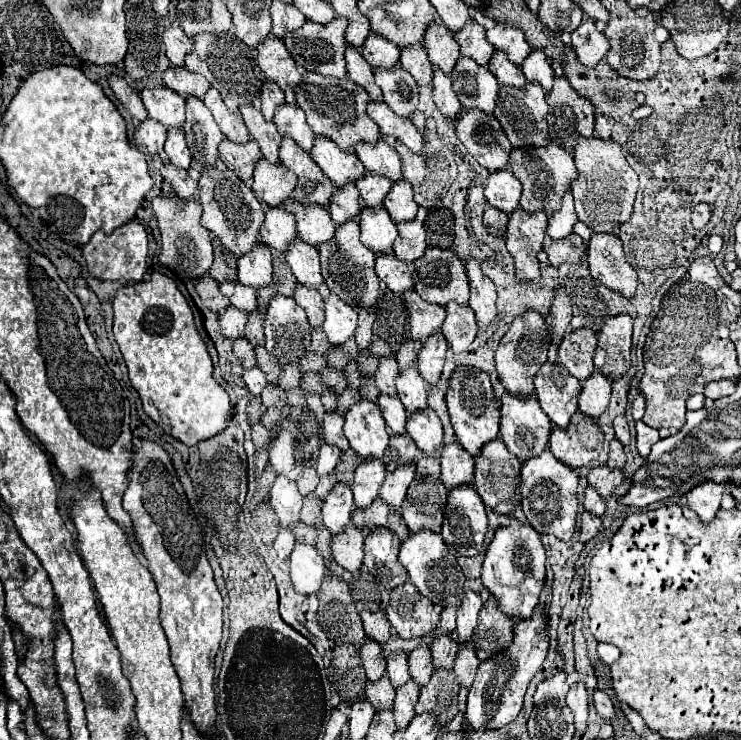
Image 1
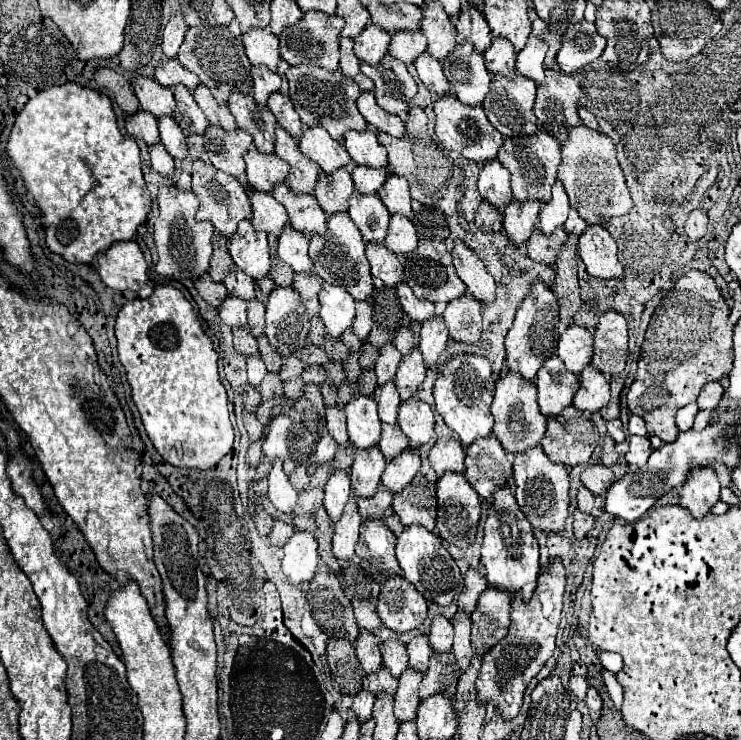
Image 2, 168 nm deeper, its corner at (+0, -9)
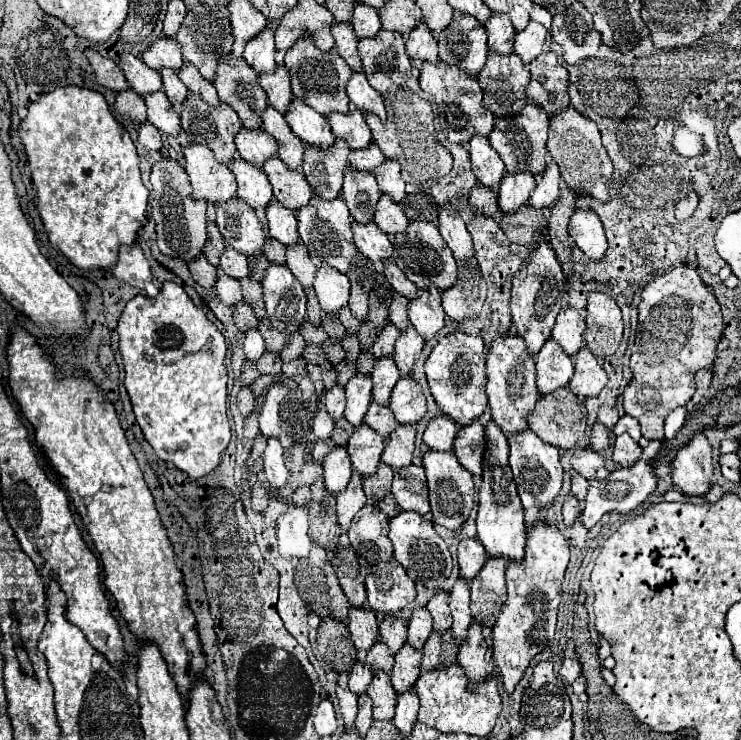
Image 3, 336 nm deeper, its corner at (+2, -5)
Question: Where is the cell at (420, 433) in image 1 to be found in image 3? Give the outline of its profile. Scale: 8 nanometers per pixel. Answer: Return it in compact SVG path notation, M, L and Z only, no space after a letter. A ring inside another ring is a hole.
M400 378L396 390L392 390L390 408L400 424L416 426L426 414L426 398L412 378Z

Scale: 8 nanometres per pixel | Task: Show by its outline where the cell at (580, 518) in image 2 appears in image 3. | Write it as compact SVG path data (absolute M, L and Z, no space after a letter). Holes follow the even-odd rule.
M568 496L564 502L564 508L562 508L562 514L564 514L564 524L572 526L576 522L576 518L582 514L580 502L574 496Z

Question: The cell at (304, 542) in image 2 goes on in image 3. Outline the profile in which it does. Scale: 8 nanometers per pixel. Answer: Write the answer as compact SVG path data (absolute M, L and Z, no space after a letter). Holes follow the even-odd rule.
M290 506L286 514L278 518L278 528L280 530L280 552L286 558L306 558L312 540L308 534L308 514L306 508Z

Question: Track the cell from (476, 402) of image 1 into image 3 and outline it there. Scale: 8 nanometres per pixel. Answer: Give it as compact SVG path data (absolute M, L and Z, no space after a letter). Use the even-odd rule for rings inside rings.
M454 332L444 336L434 346L428 356L424 370L428 378L430 392L438 404L438 408L452 418L460 426L472 424L480 418L488 406L486 402L486 358L484 358L484 342L476 336L468 336L462 332Z

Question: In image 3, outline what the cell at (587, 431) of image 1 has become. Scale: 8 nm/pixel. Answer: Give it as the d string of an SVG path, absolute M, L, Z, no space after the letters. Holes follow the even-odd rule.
M566 388L566 390L556 390L552 394L540 396L536 402L536 410L528 416L528 426L544 442L558 446L562 450L574 450L586 434L586 420L588 420L588 414L586 414L584 402L580 398L576 398L576 394L572 394L572 390Z

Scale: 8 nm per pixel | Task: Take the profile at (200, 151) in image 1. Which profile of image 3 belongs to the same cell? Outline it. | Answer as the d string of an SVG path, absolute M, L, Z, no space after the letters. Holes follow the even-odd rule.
M164 68L164 70L160 70L160 74L162 74L162 80L164 80L164 88L162 90L166 92L166 96L172 102L172 106L176 108L176 112L180 112L182 104L188 98L188 88L180 82L180 78L178 78L178 74L174 70Z

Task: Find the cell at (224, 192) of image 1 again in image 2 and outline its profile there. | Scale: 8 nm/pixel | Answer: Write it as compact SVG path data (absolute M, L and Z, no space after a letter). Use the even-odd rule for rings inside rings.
M194 160L192 164L192 190L196 192L200 200L200 208L196 212L196 220L210 220L224 236L230 236L236 232L236 226L242 218L250 218L250 202L244 186L230 174L216 170L210 162Z

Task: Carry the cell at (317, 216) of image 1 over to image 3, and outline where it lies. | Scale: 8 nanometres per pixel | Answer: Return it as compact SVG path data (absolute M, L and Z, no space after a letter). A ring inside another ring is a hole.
M270 158L264 164L264 172L274 188L274 198L288 210L300 210L310 204L312 188L302 172L288 170L280 158Z

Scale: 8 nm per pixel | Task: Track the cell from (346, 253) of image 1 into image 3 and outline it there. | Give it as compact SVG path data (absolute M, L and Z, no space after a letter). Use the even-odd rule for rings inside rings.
M312 196L312 202L296 212L298 218L298 234L310 252L312 258L320 260L320 264L330 264L338 272L346 274L352 266L354 256L358 254L358 248L354 246L354 236L352 236L352 216L348 212L348 206L344 204L342 198L336 200L322 200L318 196Z

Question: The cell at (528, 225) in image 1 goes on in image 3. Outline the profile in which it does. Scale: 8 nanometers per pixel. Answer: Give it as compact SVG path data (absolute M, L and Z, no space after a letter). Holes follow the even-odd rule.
M506 174L506 178L500 182L498 190L498 206L504 214L516 212L520 206L524 206L536 188L532 174Z

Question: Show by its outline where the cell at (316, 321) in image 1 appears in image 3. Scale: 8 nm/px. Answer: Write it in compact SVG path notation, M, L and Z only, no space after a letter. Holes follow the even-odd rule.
M296 244L286 250L286 266L296 276L296 280L302 282L304 290L312 288L312 280L314 280L314 274L318 268L302 244Z

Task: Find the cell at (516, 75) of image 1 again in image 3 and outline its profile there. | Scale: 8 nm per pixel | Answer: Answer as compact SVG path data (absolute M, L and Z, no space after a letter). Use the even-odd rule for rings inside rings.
M492 14L484 24L488 32L488 48L496 54L512 54L514 48L514 26L506 20L504 14Z

